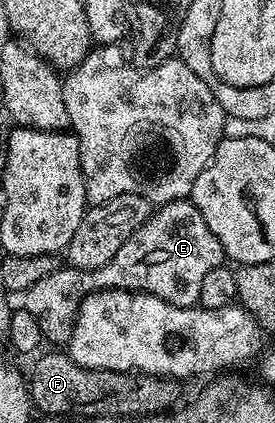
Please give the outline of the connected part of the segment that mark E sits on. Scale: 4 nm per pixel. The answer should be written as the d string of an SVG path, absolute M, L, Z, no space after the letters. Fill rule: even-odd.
M192 199L172 200L170 204L162 204L156 209L155 219L151 218L123 246L119 246L119 254L111 258L109 264L98 266L95 270L79 270L68 266L58 267L57 271L47 274L40 282L35 282L23 293L23 306L39 322L39 330L46 341L64 341L73 333L73 324L77 320L77 311L81 303L93 292L103 288L127 288L131 292L146 292L152 296L163 298L180 308L191 308L197 304L199 289L203 278L209 271L222 267L226 259L225 252L219 246L219 238L211 234L211 226L203 222L203 214L193 205Z

